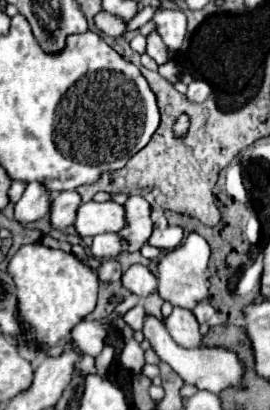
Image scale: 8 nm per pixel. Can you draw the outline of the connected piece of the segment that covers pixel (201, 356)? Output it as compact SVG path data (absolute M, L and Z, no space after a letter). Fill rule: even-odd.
M146 315L144 317L144 329L142 329L142 333L152 343L152 349L156 351L156 355L164 363L168 363L184 379L184 383L196 385L198 389L212 391L212 393L222 393L224 389L236 387L236 385L242 383L244 365L242 365L238 353L234 353L230 349L224 349L224 347L204 347L204 345L198 345L194 349L180 347L178 343L174 343L174 339L166 331L164 323L158 317L154 317L154 315Z

